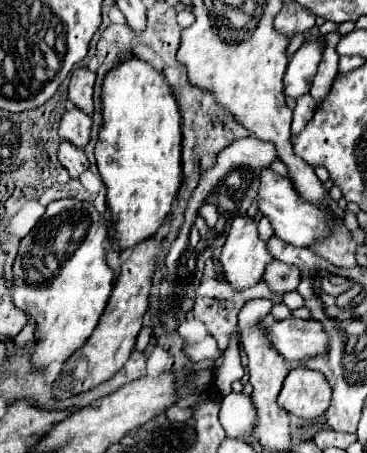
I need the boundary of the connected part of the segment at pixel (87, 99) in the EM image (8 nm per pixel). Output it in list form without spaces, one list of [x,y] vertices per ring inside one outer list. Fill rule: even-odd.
[[[77,67],[71,73],[71,81],[69,81],[69,101],[87,115],[93,113],[95,77],[97,77],[95,71],[89,71],[87,67]]]

